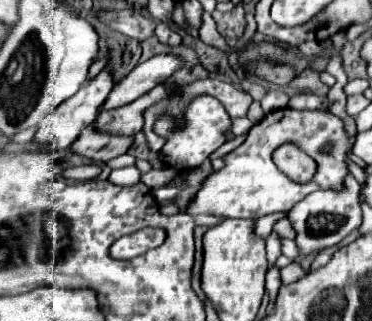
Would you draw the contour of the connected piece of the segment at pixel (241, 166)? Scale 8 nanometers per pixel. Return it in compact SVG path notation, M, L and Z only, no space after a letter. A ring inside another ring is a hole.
M281 108L275 112L265 114L261 122L257 122L247 140L227 154L225 168L211 174L203 188L197 192L195 200L189 204L189 214L215 214L221 218L259 218L265 214L275 212L289 212L299 200L315 190L343 190L343 180L349 174L347 166L347 152L353 148L355 136L349 136L345 130L345 122L335 116L331 110L295 110L295 108ZM281 144L295 144L299 150L309 154L317 162L317 172L305 184L293 182L285 176L273 162L273 150ZM333 144L331 154L323 154L321 146Z

